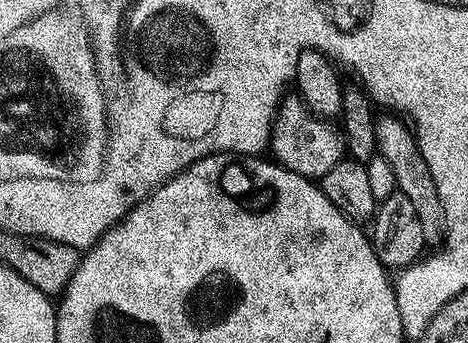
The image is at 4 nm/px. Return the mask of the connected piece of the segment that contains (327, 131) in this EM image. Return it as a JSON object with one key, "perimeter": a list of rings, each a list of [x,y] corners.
{"perimeter":[[[288,94],[271,120],[269,151],[275,154],[272,155],[274,162],[307,179],[322,180],[323,175],[333,169],[333,165],[345,158],[344,136],[340,128],[331,123],[334,122],[313,114],[298,94]]]}

